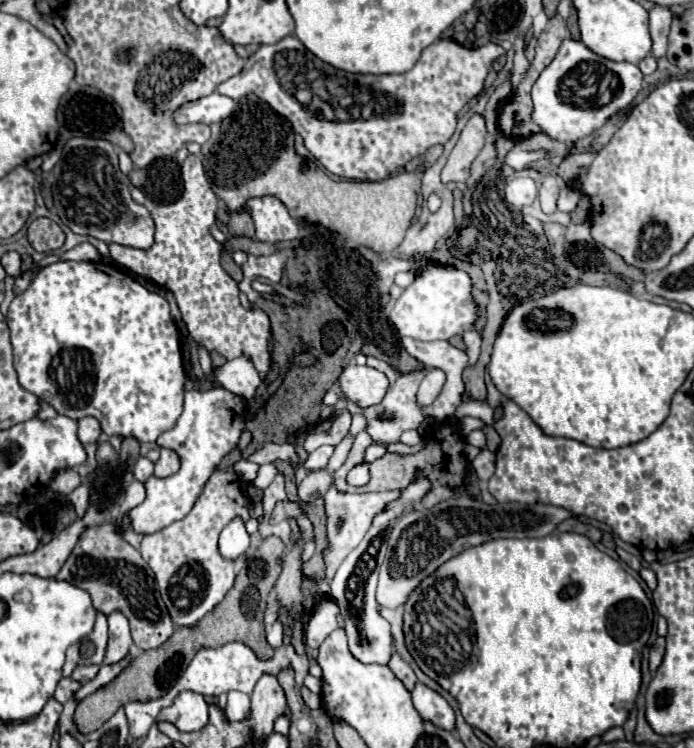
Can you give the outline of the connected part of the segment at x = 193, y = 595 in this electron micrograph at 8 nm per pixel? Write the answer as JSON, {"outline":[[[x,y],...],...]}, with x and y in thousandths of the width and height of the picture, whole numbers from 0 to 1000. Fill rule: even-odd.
{"outline":[[[311,628],[274,687],[222,714],[207,714],[202,741],[219,759],[231,794],[254,837],[280,837],[291,829],[337,781],[337,751],[317,746],[314,717],[337,693],[360,693],[360,668],[352,663],[340,628]]]}

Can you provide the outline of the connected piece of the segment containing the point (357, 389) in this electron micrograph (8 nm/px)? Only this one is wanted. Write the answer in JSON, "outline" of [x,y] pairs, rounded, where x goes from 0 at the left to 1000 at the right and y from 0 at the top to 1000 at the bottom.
{"outline":[[[499,489],[490,503],[496,529],[510,535],[516,543],[548,540],[559,524],[559,505],[533,489]]]}

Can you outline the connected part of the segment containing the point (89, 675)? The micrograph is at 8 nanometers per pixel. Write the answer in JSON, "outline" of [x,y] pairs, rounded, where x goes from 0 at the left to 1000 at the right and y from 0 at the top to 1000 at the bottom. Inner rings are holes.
{"outline":[[[112,890],[112,893],[107,896],[104,906],[112,909],[115,914],[124,914],[127,909],[133,909],[133,906],[141,901],[141,896],[144,896],[144,890]]]}

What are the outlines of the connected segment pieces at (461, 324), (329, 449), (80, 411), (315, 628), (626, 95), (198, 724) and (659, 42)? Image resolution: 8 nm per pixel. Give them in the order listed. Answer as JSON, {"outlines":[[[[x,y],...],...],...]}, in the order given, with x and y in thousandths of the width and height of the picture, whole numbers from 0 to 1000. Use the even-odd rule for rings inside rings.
{"outlines":[[[[614,353],[571,401],[562,430],[576,449],[597,455],[648,455],[651,449],[666,449],[671,441],[686,441],[689,420],[692,412],[680,396],[680,372],[674,364],[654,356]]],[[[464,595],[458,598],[444,608],[438,628],[442,627],[441,631],[452,631],[452,628],[467,627],[467,623],[473,620],[473,615],[476,615],[476,610],[478,610],[478,604],[481,604],[481,596]]],[[[81,350],[66,358],[61,358],[40,388],[26,393],[12,414],[9,430],[17,444],[17,465],[20,465],[20,492],[26,497],[29,513],[52,527],[61,537],[81,545],[84,553],[115,561],[121,556],[135,556],[144,561],[147,575],[156,583],[176,583],[176,586],[193,586],[199,591],[222,591],[233,578],[251,572],[256,556],[259,556],[259,537],[265,532],[265,513],[268,513],[268,497],[259,471],[259,447],[256,439],[245,422],[242,401],[225,390],[210,388],[205,380],[199,380],[187,366],[182,366],[173,358],[161,358],[156,350]]],[[[461,802],[455,807],[452,821],[441,832],[441,864],[447,869],[458,866],[473,853],[473,848],[487,840],[484,826],[487,826],[487,816],[478,802]]],[[[816,51],[801,78],[781,94],[767,115],[767,160],[804,190],[833,190],[865,171],[885,150],[905,144],[922,123],[925,96],[908,83],[882,83],[853,72],[839,56]]],[[[259,925],[242,947],[231,949],[225,965],[245,965],[259,979],[288,976],[300,965],[300,941],[282,925]]],[[[942,8],[937,13],[937,48],[939,48],[939,75],[954,78],[960,75],[963,64],[963,40],[968,32],[968,19],[963,11]]]]}

